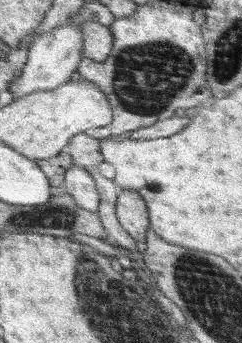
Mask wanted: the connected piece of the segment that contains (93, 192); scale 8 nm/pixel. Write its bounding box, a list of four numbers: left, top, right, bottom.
[63,167,99,212]

